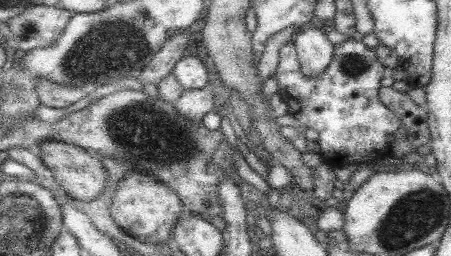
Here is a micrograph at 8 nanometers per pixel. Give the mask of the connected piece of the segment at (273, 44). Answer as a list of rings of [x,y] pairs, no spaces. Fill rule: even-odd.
[[[293,26],[293,28],[285,28],[285,30],[273,34],[273,36],[267,40],[267,44],[265,44],[265,48],[263,48],[263,56],[261,56],[261,60],[259,60],[259,74],[263,76],[263,82],[265,82],[267,78],[271,78],[271,76],[277,74],[277,68],[279,68],[279,64],[281,64],[283,48],[285,48],[291,40],[295,40],[297,34],[299,34],[299,28]]]

